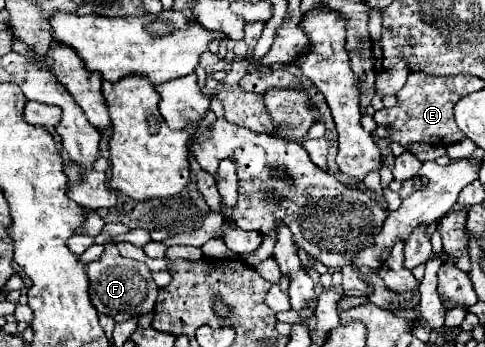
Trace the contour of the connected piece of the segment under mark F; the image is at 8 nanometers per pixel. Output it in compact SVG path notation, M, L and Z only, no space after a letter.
M112 238L106 240L104 254L96 262L88 264L86 274L90 278L90 300L98 312L114 318L116 322L124 322L132 318L134 314L152 312L156 294L158 294L158 286L152 280L148 266L144 262L122 258Z

